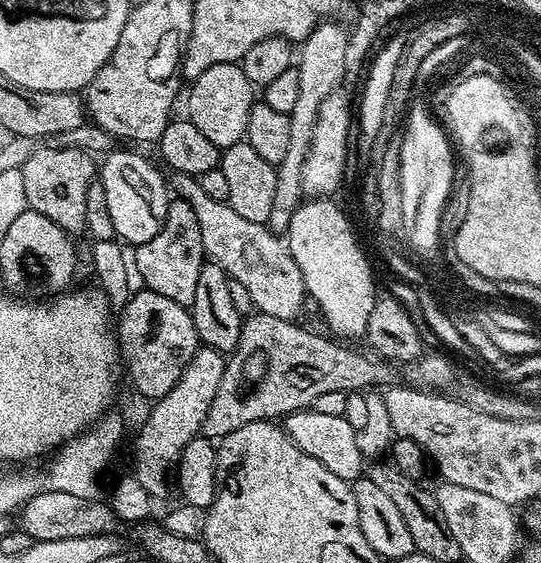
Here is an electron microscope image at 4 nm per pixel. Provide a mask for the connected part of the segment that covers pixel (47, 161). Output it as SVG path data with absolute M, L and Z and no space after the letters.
M37 146L36 152L24 162L22 168L27 206L42 213L42 217L50 217L54 225L66 232L83 232L86 221L86 189L90 189L98 175L97 164L92 164L92 161L93 156L80 147Z

